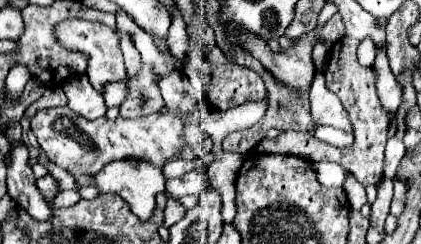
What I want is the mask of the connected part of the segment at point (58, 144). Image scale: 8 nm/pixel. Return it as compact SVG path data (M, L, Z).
M59 106L39 110L31 118L31 130L37 136L43 154L51 162L71 172L79 186L89 186L89 176L113 160L147 160L155 166L165 166L165 162L177 156L185 144L183 122L173 114L149 114L133 120L125 120L121 116L117 120L107 120L105 116L97 120L85 120L69 106Z

